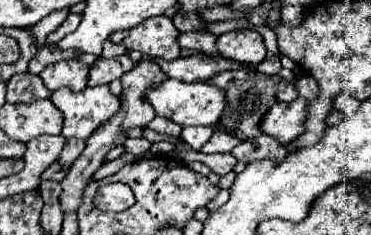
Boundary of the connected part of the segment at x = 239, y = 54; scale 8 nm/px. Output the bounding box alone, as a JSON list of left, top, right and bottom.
[217,28,267,66]

